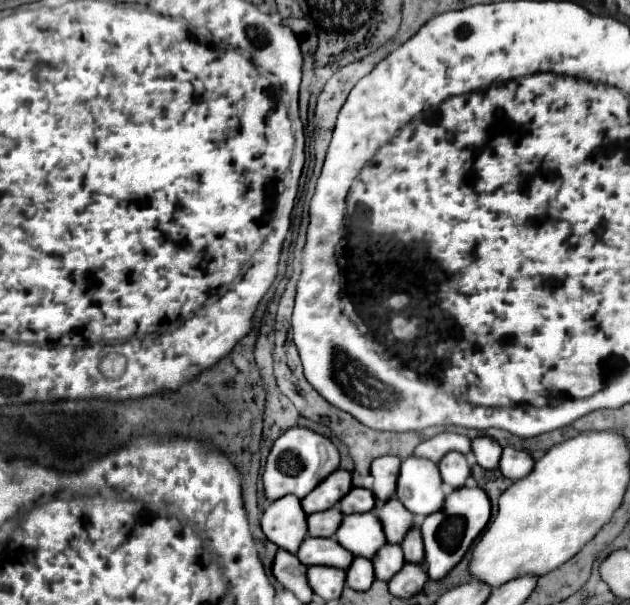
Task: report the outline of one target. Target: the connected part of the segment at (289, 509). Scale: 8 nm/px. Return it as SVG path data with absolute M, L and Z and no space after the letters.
M297 497L273 501L261 517L261 529L279 549L295 555L307 537L307 515L301 509L301 501Z

